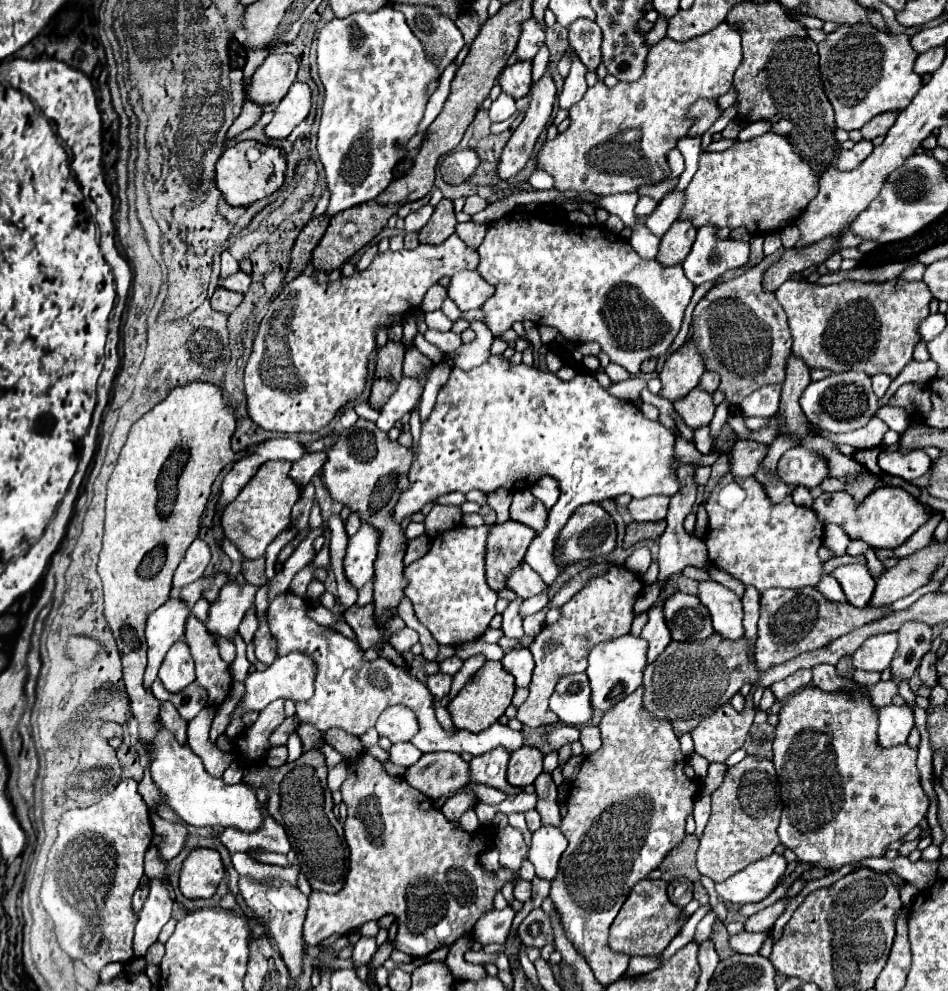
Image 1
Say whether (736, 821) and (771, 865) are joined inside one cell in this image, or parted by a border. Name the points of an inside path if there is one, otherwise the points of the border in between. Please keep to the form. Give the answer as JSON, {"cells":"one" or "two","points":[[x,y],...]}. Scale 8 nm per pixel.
{"cells":"two","points":[[715,883],[725,882],[734,874],[747,868],[752,862],[757,862],[774,853]]}

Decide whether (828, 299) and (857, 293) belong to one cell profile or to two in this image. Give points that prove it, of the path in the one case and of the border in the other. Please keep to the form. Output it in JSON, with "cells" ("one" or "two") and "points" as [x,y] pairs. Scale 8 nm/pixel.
{"cells":"one","points":[[847,287]]}

